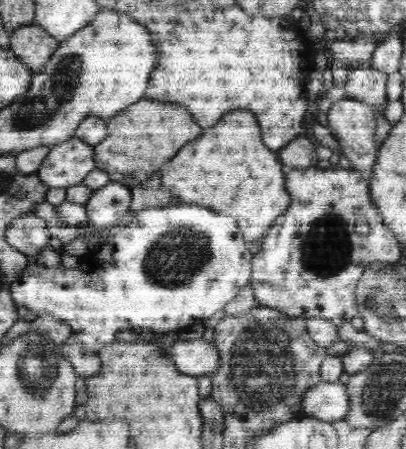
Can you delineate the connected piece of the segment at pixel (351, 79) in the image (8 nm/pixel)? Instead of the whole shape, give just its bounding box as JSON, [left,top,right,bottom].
[344,65,388,107]

